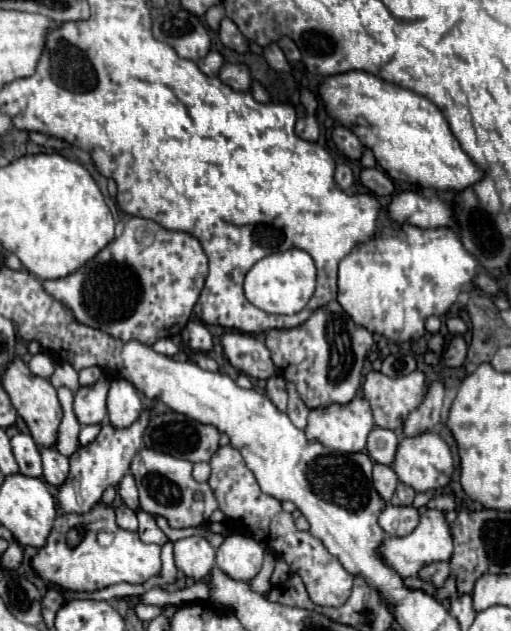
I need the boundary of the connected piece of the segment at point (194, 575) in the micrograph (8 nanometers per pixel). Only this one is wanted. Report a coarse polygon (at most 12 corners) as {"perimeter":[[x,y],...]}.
{"perimeter":[[206,538],[174,542],[176,568],[190,580],[204,580],[214,566]]}

